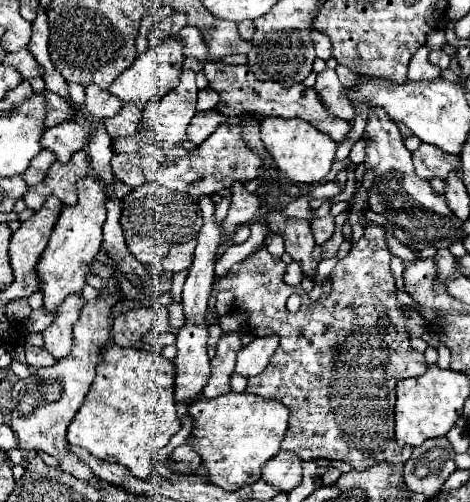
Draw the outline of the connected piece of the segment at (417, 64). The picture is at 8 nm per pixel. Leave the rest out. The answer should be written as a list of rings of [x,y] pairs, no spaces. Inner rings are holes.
[[[421,47],[411,63],[409,63],[409,75],[407,75],[407,81],[423,81],[423,79],[435,79],[441,75],[441,69],[435,67],[429,59],[427,59],[427,53],[429,49],[427,47]]]

